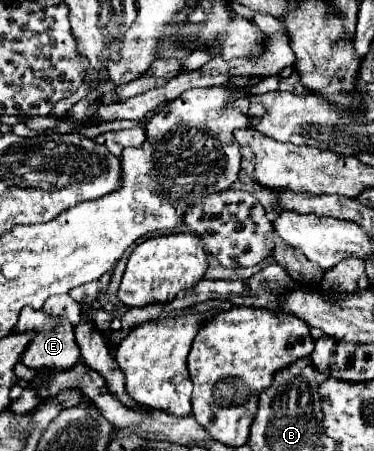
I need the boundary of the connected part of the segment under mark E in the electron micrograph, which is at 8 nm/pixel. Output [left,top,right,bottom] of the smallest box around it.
[17,309,81,369]

